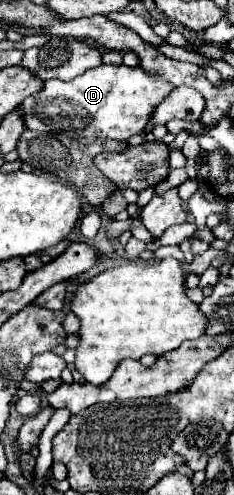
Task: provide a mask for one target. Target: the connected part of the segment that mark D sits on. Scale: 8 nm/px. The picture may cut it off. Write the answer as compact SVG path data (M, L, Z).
M100 65L96 69L86 71L84 75L74 77L72 81L60 81L50 79L44 83L44 89L26 97L22 105L18 107L24 115L26 127L42 133L54 133L54 135L66 135L72 139L118 139L128 141L134 135L146 133L146 127L156 111L156 107L170 95L174 85L166 79L160 79L158 75L146 73L142 67L126 67L126 65Z

